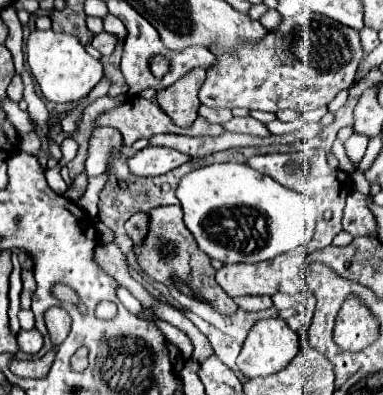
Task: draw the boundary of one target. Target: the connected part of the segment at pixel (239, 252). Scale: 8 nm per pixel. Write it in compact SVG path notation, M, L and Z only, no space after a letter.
M212 163L184 175L176 197L198 247L222 263L258 263L308 245L316 225L314 199L282 187L244 163Z

